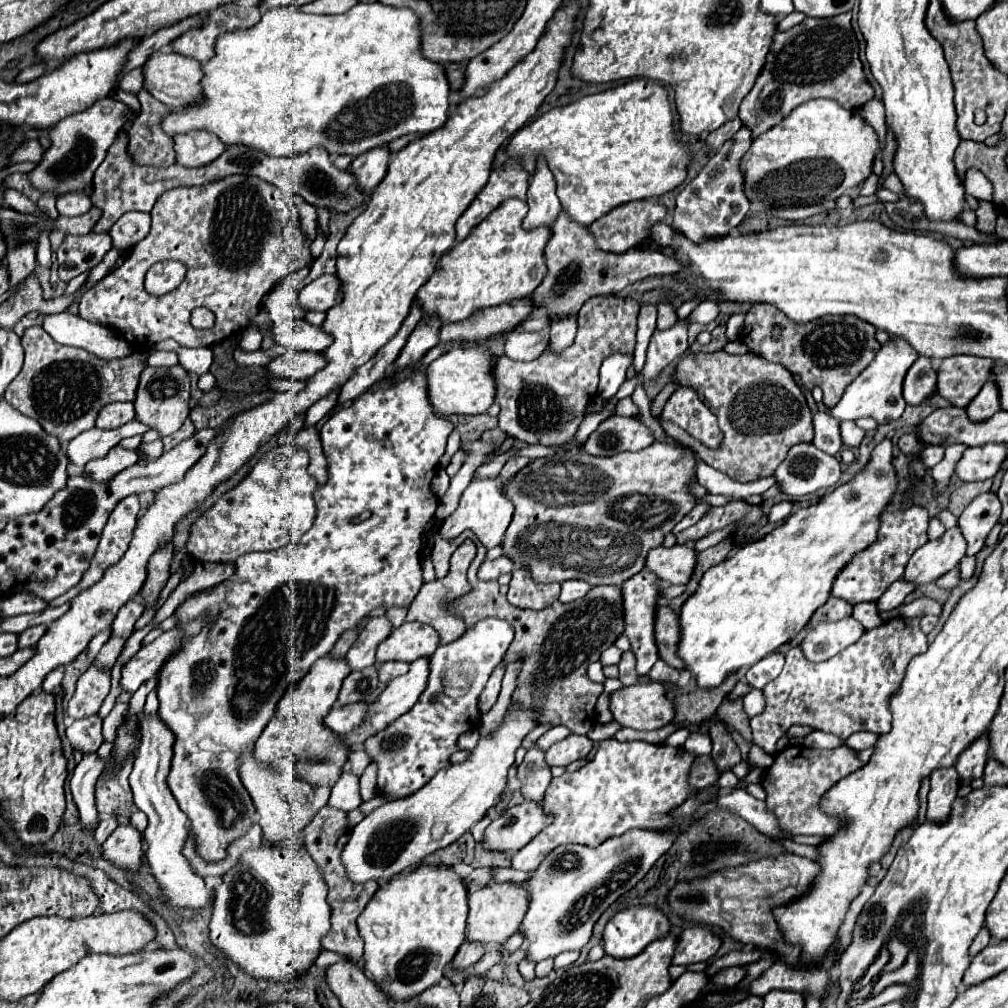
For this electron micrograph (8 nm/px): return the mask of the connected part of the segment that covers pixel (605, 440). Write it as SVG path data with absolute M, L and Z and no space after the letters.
M612 416L590 434L584 452L594 456L614 456L620 452L638 452L654 442L652 430L642 420Z

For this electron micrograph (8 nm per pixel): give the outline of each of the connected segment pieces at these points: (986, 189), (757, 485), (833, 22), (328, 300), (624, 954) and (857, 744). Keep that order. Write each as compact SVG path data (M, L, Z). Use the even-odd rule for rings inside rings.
M970 168L970 170L966 172L964 190L966 190L968 194L972 194L974 198L978 198L978 200L992 202L992 184L990 184L990 180L988 180L982 172L978 172L978 170L974 170L974 168Z
M701 459L697 460L696 479L698 484L704 486L710 494L724 494L724 496L732 496L732 498L738 498L738 500L744 500L744 498L748 498L752 494L762 494L774 484L774 476L760 478L760 480L748 482L748 484L734 482L734 480L726 478L722 472L710 468Z
M838 14L830 20L824 18L806 18L802 24L794 26L788 32L778 32L774 36L772 48L766 56L766 64L754 84L754 88L748 92L748 96L740 104L740 120L746 128L750 128L752 138L764 134L768 128L774 128L780 124L796 106L814 100L814 98L834 98L838 104L842 104L848 110L858 110L866 102L874 98L874 88L868 84L866 74L862 70L862 62L858 58L858 40L850 24L852 14Z
M322 274L302 288L298 296L304 310L326 312L340 302L340 280L336 274Z
M632 906L610 918L604 928L604 950L614 958L630 958L670 932L670 922L654 906Z
M858 732L858 734L850 736L846 740L846 744L854 750L866 750L866 748L872 748L876 744L876 740L878 740L878 736L872 732Z

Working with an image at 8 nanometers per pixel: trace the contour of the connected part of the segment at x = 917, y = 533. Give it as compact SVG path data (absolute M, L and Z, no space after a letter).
M920 506L902 508L892 514L884 512L882 520L880 520L878 540L870 548L866 548L864 552L858 552L852 558L852 562L836 576L832 596L842 598L850 604L876 602L892 582L902 578L904 568L906 568L910 556L914 554L914 550L918 550L920 546L924 546L928 542L928 538L926 538L928 522L930 522L930 516Z

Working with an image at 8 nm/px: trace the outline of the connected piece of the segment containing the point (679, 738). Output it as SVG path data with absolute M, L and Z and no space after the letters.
M682 728L682 730L676 730L674 734L670 734L666 740L664 740L664 744L668 744L668 746L684 746L684 742L686 742L686 738L690 736L690 732L686 730L686 728Z

